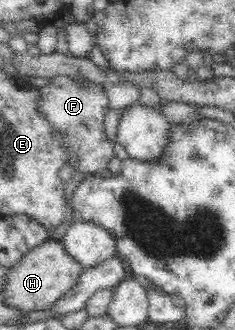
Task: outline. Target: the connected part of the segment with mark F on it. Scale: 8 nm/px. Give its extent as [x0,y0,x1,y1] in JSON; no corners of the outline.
[32,75,117,201]

